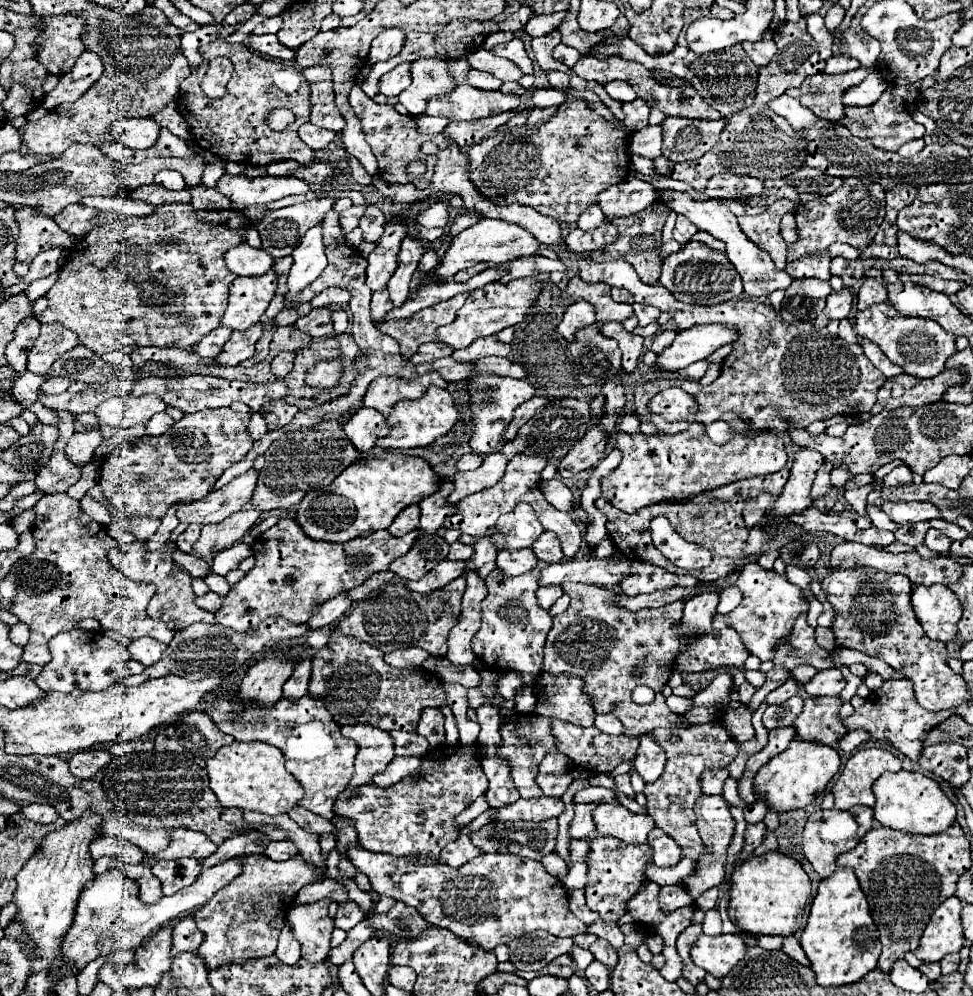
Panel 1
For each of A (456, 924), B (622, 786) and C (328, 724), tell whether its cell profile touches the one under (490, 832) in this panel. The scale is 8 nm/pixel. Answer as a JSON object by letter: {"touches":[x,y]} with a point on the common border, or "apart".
{"A":{"touches":[515,854]},"B":"apart","C":"apart"}

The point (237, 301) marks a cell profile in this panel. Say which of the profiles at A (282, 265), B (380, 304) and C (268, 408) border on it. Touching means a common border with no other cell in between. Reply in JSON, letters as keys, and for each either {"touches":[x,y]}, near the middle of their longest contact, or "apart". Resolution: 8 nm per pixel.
{"A":{"touches":[277,279]},"B":"apart","C":"apart"}

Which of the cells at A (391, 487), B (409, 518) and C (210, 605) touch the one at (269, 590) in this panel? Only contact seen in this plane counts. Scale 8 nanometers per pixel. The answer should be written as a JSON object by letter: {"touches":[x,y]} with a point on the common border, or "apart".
{"A":{"touches":[330,540]},"B":{"touches":[402,536]},"C":{"touches":[221,605]}}

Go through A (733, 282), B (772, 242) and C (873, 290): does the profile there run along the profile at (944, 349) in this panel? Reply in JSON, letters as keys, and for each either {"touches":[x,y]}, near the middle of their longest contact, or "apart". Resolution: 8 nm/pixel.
{"A":"apart","B":"apart","C":{"touches":[871,305]}}

